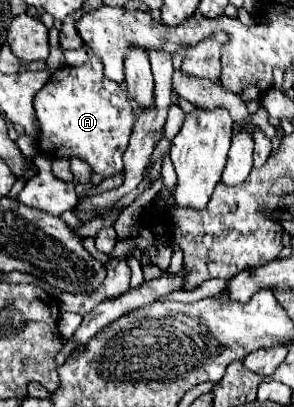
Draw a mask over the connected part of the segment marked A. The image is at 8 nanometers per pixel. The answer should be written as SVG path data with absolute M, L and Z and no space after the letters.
M92 57L88 63L80 67L62 67L54 71L50 81L34 97L34 109L40 123L38 145L40 149L44 149L44 153L50 159L80 157L90 163L94 173L100 173L104 177L122 173L122 155L126 151L126 145L134 127L134 113L132 113L132 107L128 103L124 89L118 83L104 77L104 65L98 57Z

